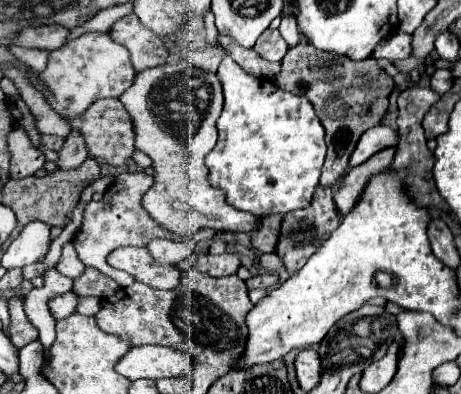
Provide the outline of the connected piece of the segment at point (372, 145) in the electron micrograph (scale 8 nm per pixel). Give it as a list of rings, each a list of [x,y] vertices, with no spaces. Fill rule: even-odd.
[[[390,126],[370,128],[360,138],[360,144],[356,146],[356,152],[352,154],[352,160],[350,160],[350,166],[348,168],[366,162],[370,156],[374,156],[380,150],[396,148],[396,146],[398,146],[398,130],[392,130]]]

